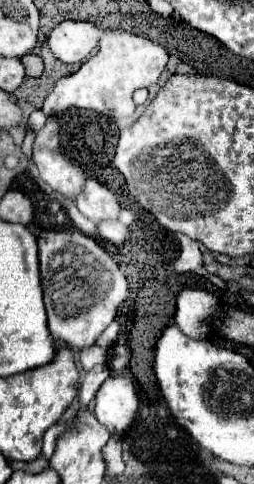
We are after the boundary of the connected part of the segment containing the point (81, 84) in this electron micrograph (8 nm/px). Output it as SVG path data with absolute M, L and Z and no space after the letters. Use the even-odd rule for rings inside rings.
M85 21L59 23L51 31L47 43L51 53L59 61L83 61L77 73L61 77L57 81L55 89L43 103L43 111L47 115L79 107L79 109L93 109L109 119L129 117L135 113L133 91L155 85L169 60L167 57L169 54L161 45L145 37L135 37L125 31L99 31Z

